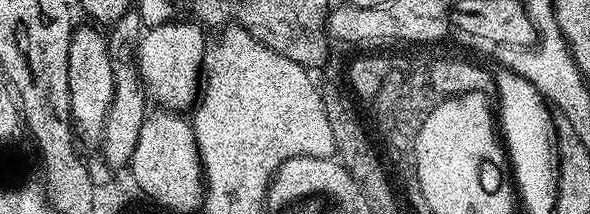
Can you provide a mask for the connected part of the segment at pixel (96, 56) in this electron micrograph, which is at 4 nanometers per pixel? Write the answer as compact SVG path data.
M83 22L71 33L68 58L69 102L71 103L71 126L78 147L100 147L105 130L109 106L113 100L113 62L109 58L107 36L99 33L94 23Z

